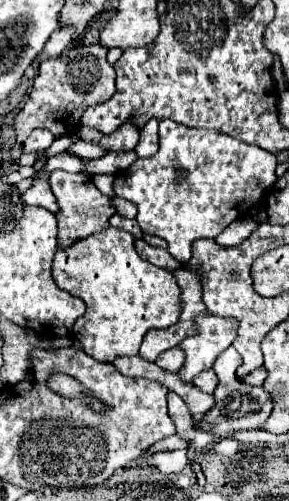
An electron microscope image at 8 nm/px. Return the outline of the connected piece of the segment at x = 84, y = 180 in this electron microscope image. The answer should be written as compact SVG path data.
M52 171L50 187L52 187L52 193L54 193L58 209L60 209L56 213L56 221L58 221L58 247L60 249L66 249L66 247L74 245L80 239L110 227L108 219L114 215L114 209L110 207L110 197L100 193L94 187L94 183L90 181L90 177L86 177L86 175L70 175L66 171Z

